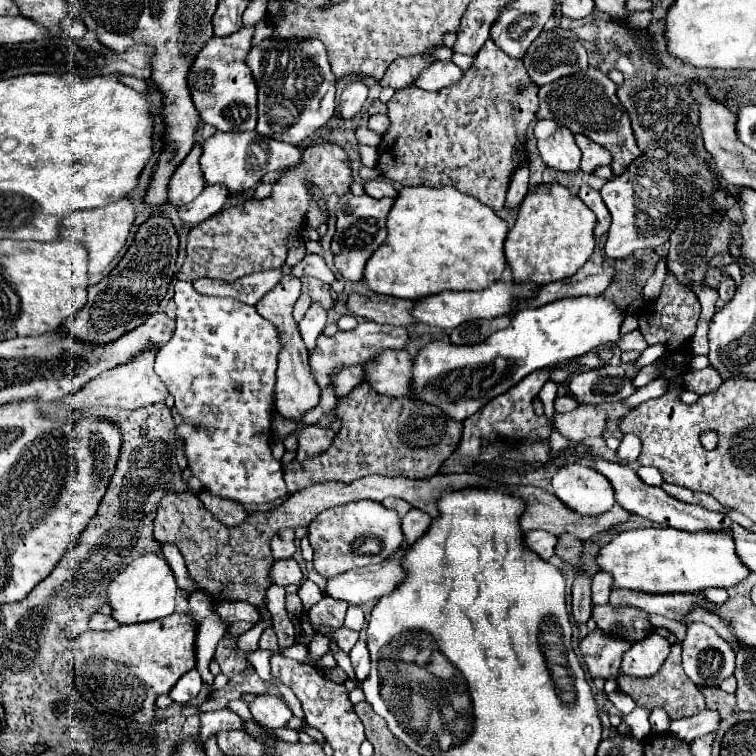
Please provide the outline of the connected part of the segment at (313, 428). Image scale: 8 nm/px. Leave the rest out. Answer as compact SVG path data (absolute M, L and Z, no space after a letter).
M304 425L298 433L298 451L296 451L296 459L304 461L306 457L318 455L320 451L326 451L328 445L332 443L334 431L328 427L320 427L320 425Z

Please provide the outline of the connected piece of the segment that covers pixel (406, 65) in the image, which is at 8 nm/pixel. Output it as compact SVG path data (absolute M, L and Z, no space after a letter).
M416 55L412 59L396 59L384 73L384 77L380 79L380 85L384 87L392 87L396 91L400 89L406 89L412 85L412 81L420 75L422 69L426 69L428 65L432 65L434 61L422 57L422 55Z

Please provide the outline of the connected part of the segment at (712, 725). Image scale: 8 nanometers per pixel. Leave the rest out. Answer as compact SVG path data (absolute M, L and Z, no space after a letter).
M700 711L692 717L686 717L686 719L678 719L678 721L672 721L670 723L670 729L666 733L652 733L652 735L670 735L670 737L676 737L676 739L684 739L684 741L692 741L700 735L706 735L706 733L712 733L718 729L718 713L716 711Z

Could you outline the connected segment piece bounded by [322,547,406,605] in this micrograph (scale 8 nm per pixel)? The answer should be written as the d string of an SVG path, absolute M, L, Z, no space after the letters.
M402 547L398 553L394 553L380 565L344 571L328 579L322 591L324 597L346 601L348 605L362 605L372 599L380 599L384 593L392 591L404 579L404 569L398 567L404 551L406 549Z

